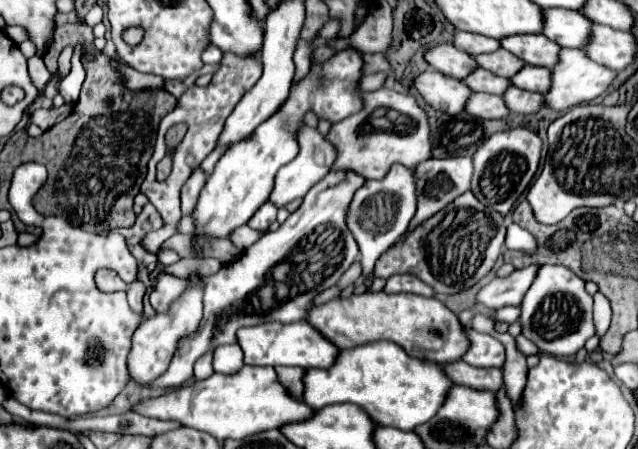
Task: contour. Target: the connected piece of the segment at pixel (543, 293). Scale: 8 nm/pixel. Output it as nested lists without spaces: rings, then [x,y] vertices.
[[[542,265],[534,277],[530,291],[520,305],[522,335],[530,339],[540,353],[552,357],[576,355],[594,335],[592,297],[584,289],[584,279],[560,265]]]

